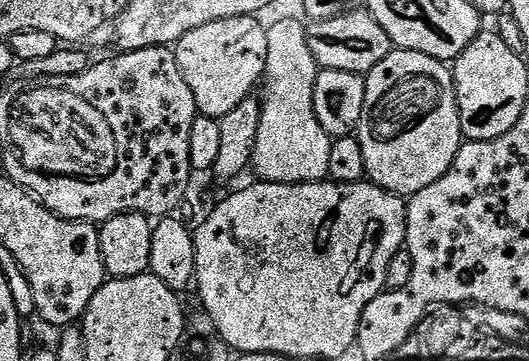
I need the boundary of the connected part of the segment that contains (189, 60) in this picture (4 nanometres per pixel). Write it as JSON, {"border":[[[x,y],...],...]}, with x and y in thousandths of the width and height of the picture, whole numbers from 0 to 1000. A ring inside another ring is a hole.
{"border":[[[486,44],[422,50],[361,83],[331,125],[346,227],[369,260],[378,319],[416,327],[437,316],[452,283],[473,274],[484,244],[488,252],[505,183],[505,78],[490,58]]]}

